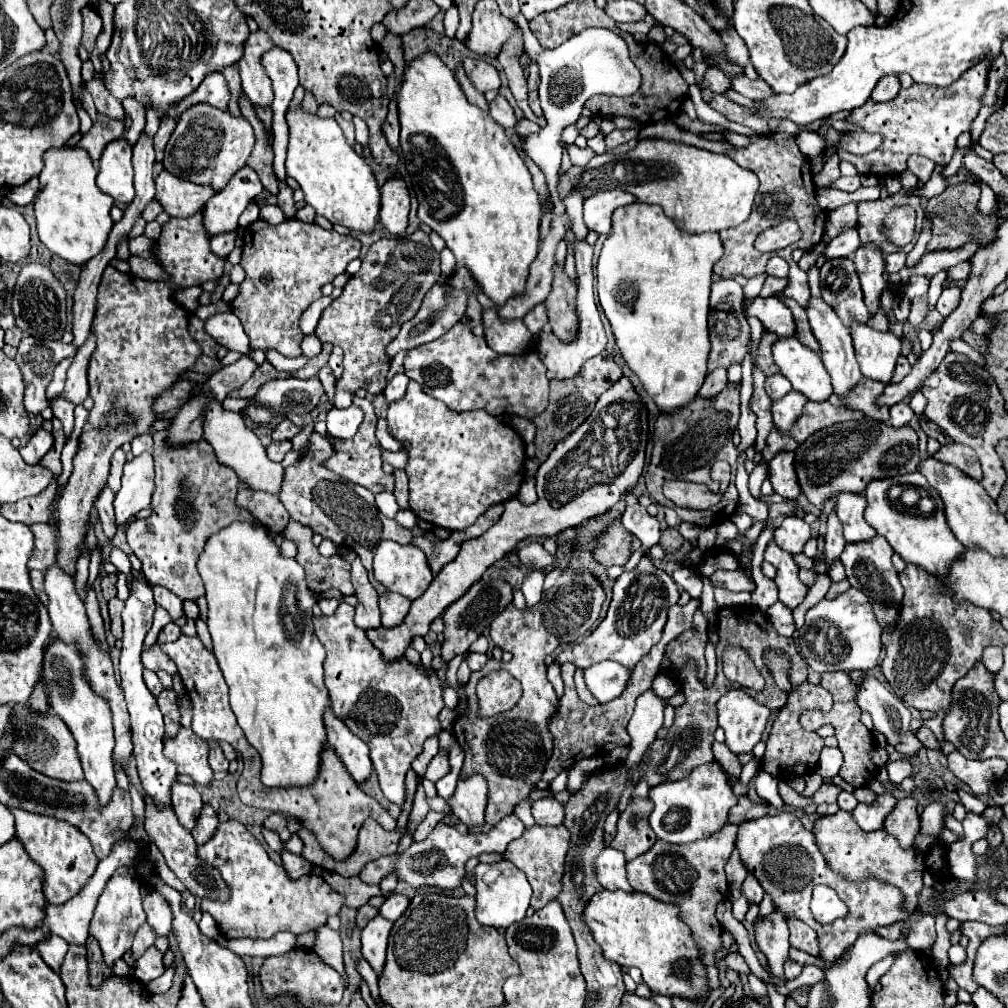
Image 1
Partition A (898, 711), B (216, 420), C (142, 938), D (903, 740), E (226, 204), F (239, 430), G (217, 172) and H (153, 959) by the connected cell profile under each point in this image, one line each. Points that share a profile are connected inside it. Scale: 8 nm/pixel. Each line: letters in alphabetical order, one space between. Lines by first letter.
A D
B F
C
E
G
H

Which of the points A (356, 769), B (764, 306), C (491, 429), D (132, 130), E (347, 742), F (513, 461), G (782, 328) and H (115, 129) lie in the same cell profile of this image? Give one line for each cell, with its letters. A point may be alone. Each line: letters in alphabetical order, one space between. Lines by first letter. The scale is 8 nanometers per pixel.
A E
B G
C F
D
H

